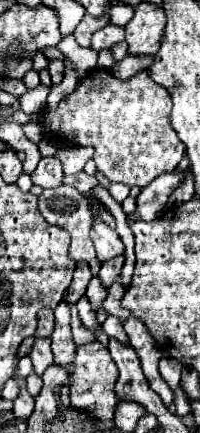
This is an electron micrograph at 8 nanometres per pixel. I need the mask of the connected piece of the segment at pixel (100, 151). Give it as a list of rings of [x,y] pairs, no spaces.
[[[98,69],[80,79],[74,93],[56,107],[46,105],[40,123],[58,143],[94,147],[96,169],[112,183],[146,187],[158,175],[176,169],[184,157],[184,143],[170,125],[172,99],[148,75],[150,71],[140,71],[130,79],[118,79],[112,71]]]

